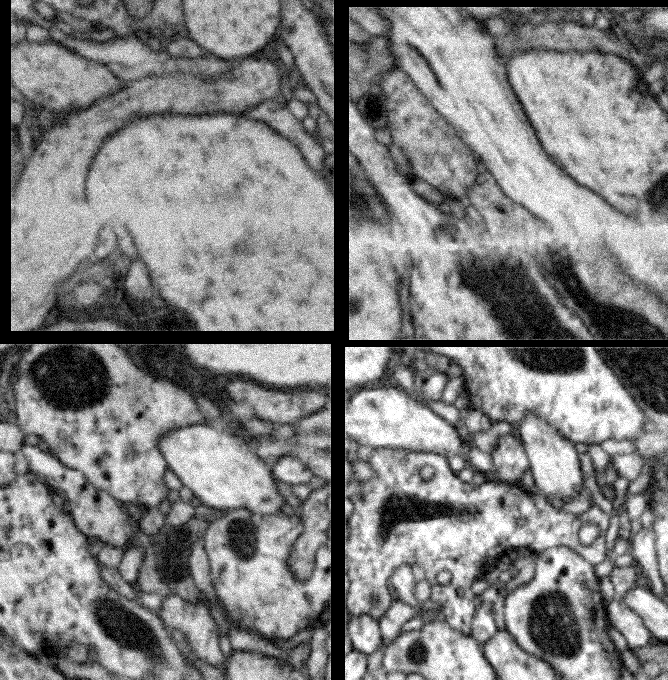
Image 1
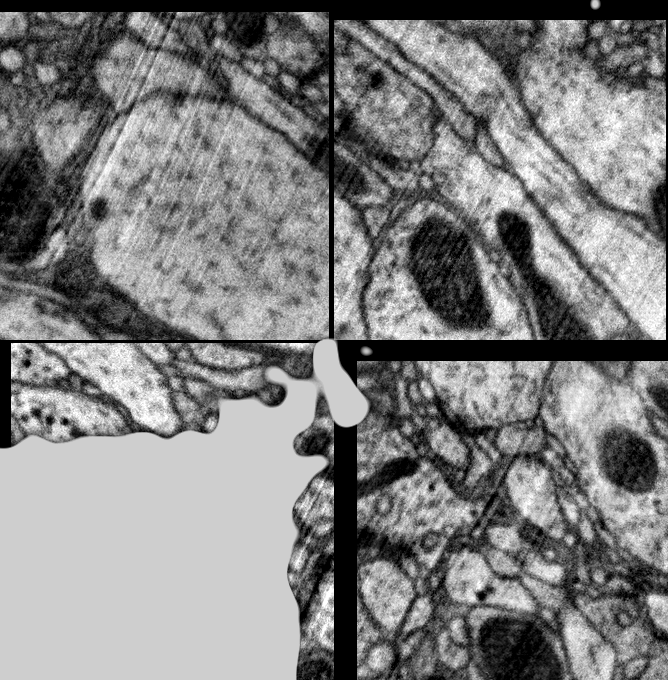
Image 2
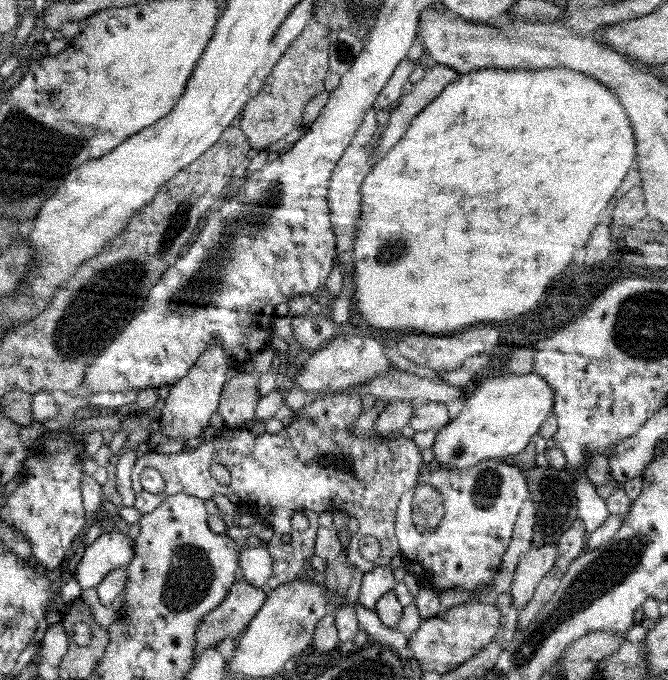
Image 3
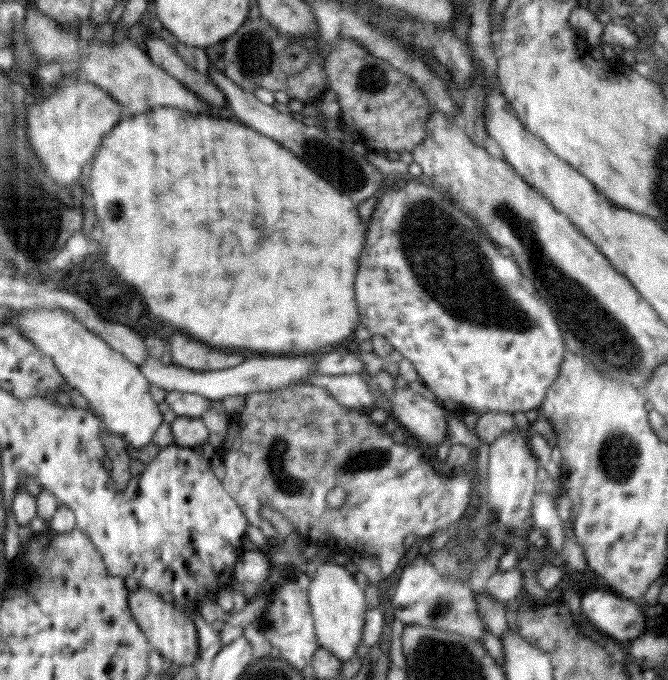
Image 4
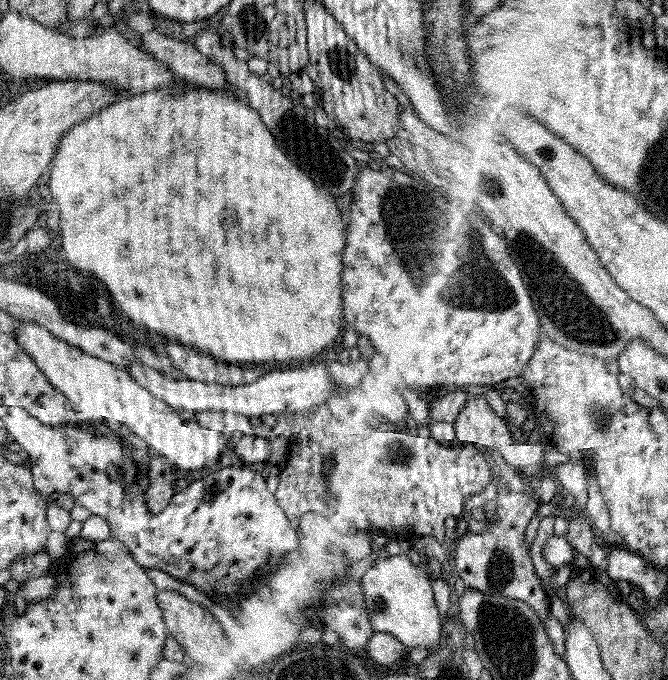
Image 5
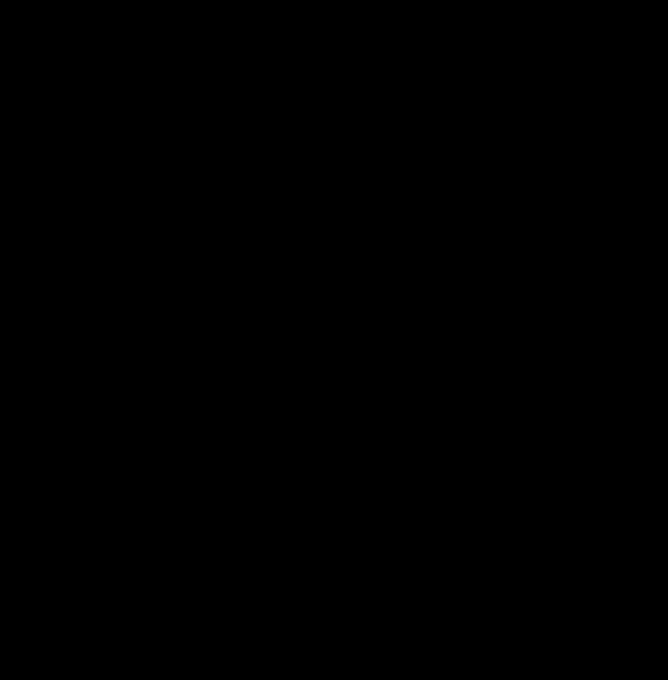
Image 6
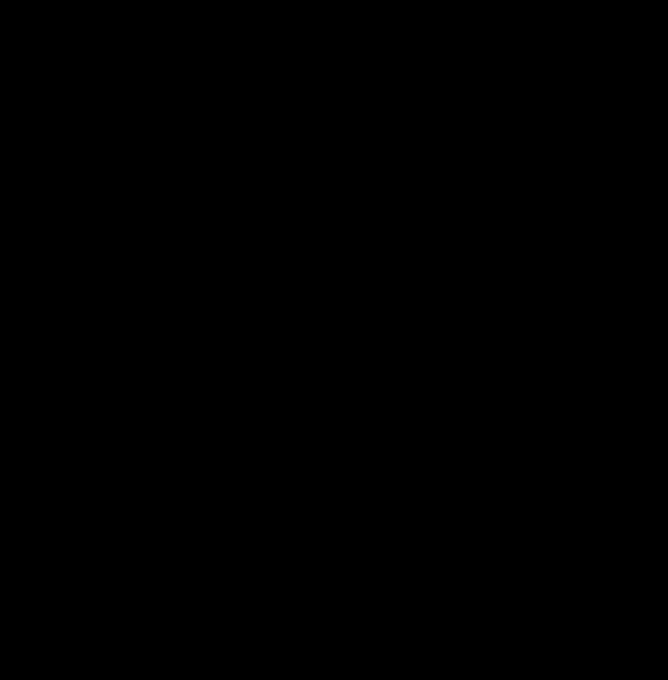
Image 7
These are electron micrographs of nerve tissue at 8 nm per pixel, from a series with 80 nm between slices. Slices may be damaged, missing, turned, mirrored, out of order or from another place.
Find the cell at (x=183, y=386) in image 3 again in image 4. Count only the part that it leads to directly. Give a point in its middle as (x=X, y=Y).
(x=513, y=471)

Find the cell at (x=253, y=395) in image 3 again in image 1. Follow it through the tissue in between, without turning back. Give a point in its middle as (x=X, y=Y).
(x=510, y=462)

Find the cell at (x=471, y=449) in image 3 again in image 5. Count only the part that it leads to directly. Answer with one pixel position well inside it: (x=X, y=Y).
(x=119, y=407)

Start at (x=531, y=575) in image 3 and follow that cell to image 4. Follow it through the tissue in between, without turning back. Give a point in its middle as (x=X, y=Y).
(x=64, y=658)

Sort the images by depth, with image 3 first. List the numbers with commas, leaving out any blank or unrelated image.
3, 1, 5, 4, 2

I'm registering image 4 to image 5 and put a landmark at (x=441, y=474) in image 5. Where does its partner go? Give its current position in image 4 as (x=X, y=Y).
(x=422, y=490)

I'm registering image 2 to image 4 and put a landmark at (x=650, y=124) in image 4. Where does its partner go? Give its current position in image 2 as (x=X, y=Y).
(x=661, y=130)

